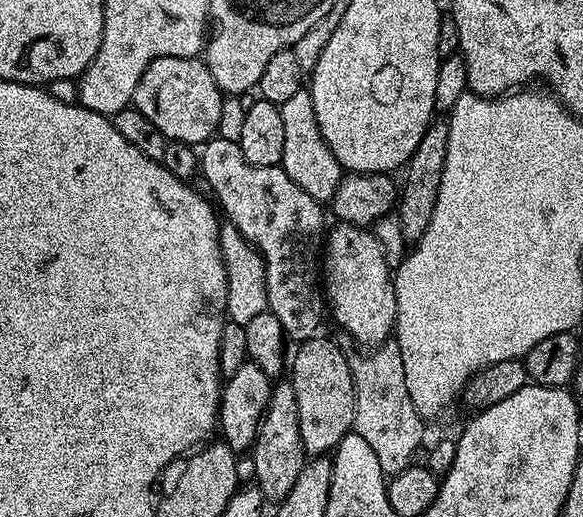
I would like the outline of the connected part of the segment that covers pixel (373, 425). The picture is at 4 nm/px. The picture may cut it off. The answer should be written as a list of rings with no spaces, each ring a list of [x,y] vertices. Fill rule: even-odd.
[[[388,340],[382,344],[376,345],[370,352],[359,353],[363,354],[353,354],[353,352],[347,354],[347,362],[351,366],[353,388],[355,389],[355,425],[353,430],[354,433],[360,434],[360,436],[369,443],[369,448],[373,448],[373,456],[375,457],[378,469],[382,471],[384,475],[394,476],[400,474],[402,470],[406,470],[408,466],[416,461],[415,453],[418,452],[419,445],[423,442],[423,426],[425,426],[425,422],[424,419],[419,417],[413,400],[409,400],[409,388],[405,388],[405,364],[401,364],[401,352],[399,351],[398,344],[393,340]]]

